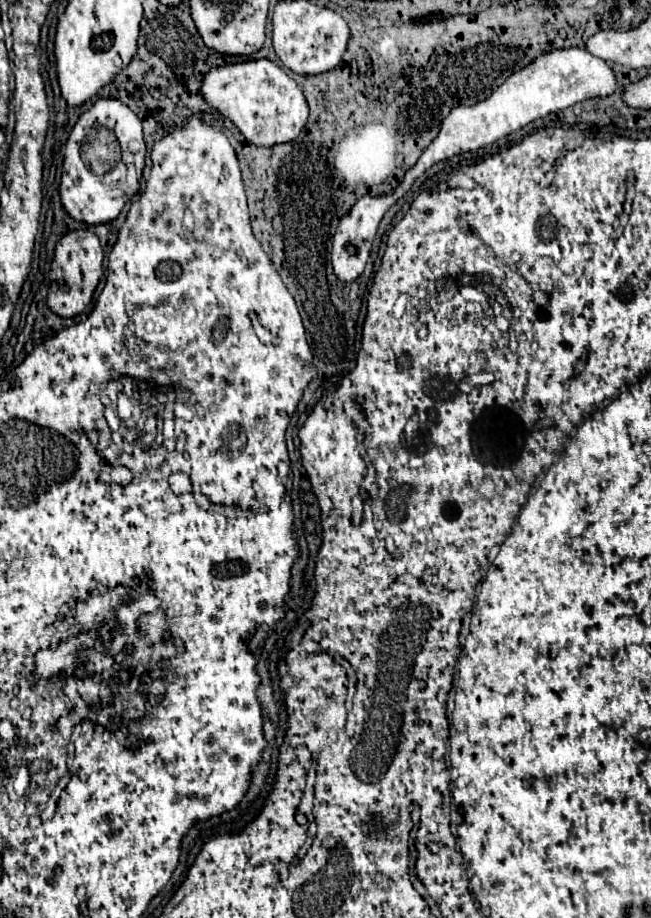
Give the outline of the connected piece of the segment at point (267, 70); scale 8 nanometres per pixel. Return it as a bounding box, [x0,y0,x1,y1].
[202,59,308,147]

